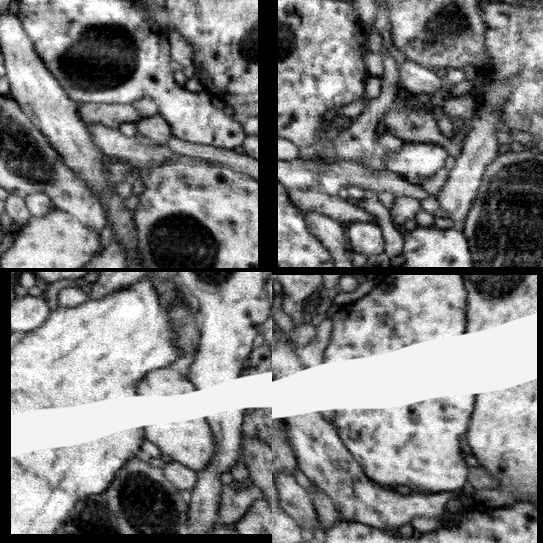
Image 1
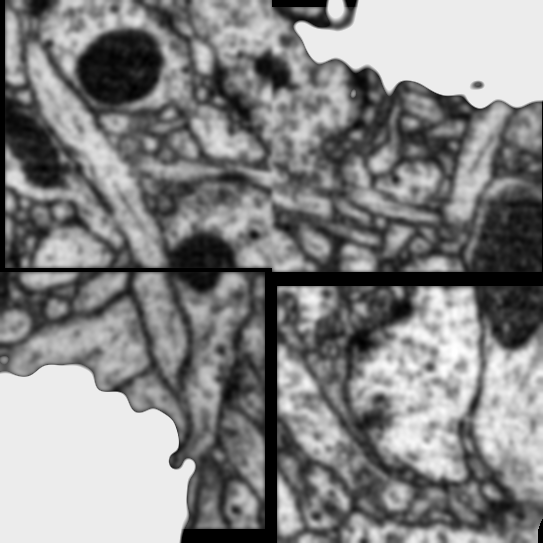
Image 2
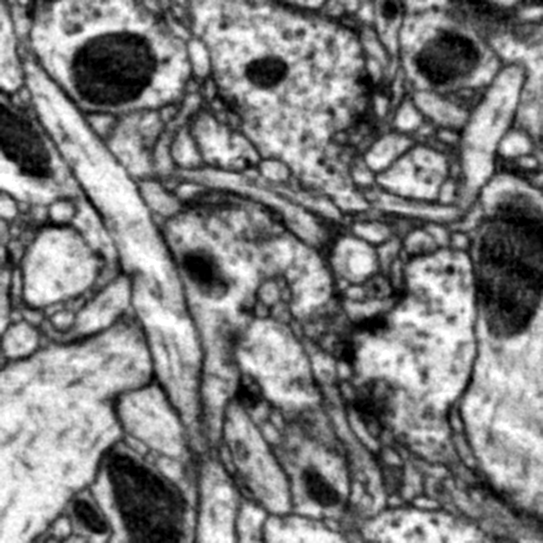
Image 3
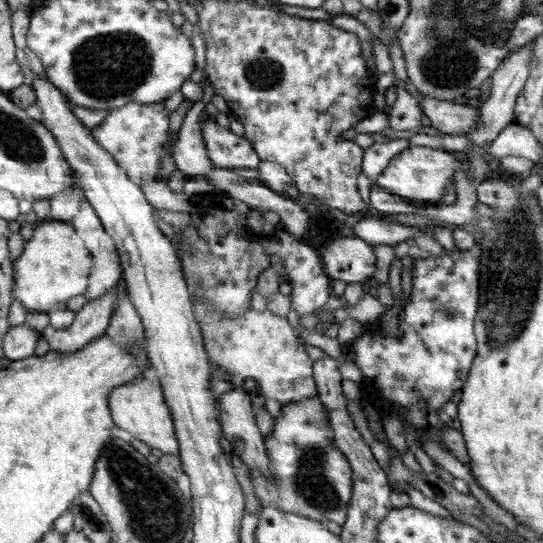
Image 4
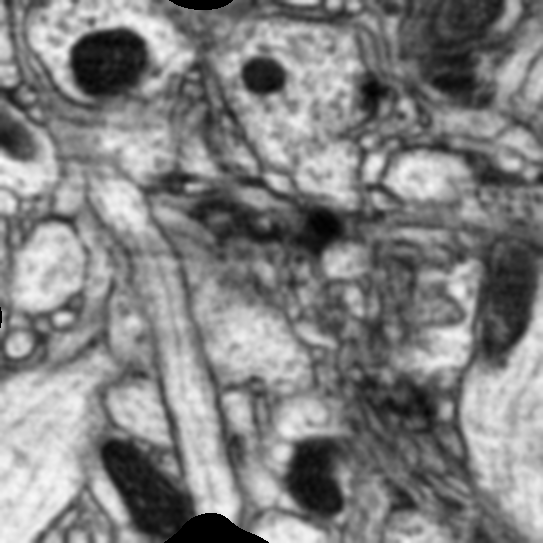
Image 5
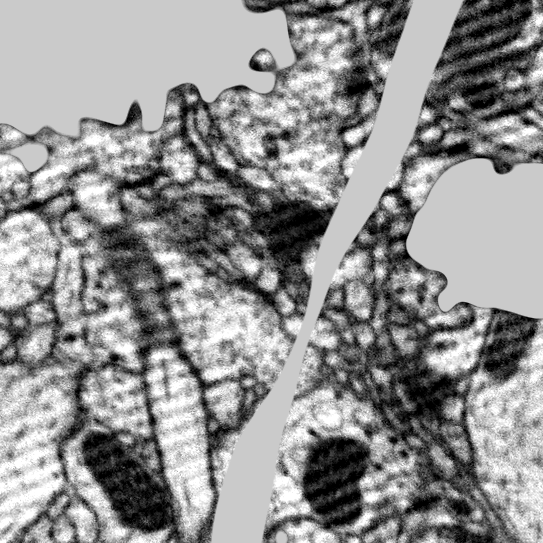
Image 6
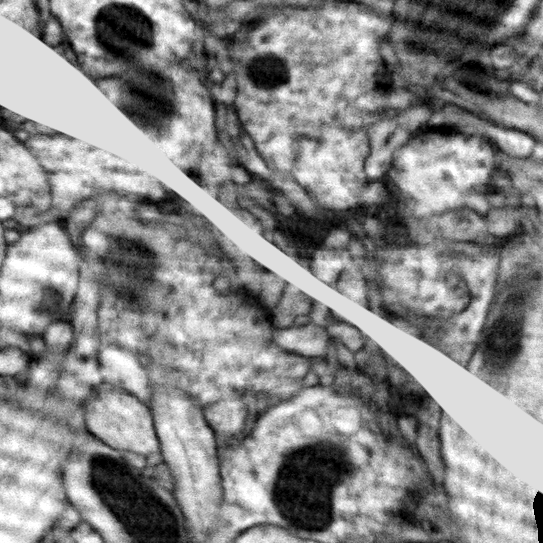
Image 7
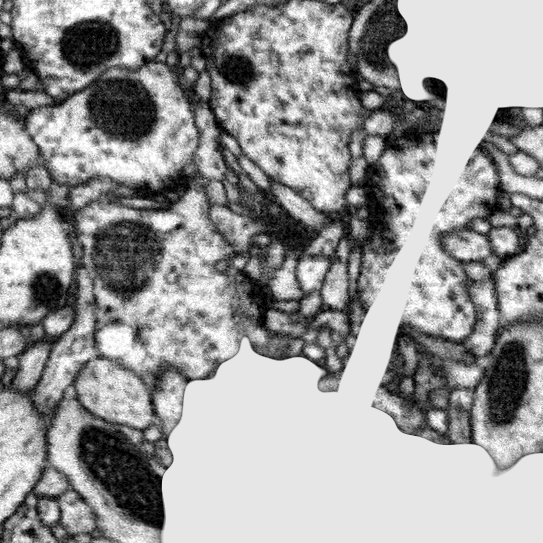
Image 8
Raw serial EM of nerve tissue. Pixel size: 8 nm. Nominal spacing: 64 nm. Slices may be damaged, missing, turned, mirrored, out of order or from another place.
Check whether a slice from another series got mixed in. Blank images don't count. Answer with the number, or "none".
none

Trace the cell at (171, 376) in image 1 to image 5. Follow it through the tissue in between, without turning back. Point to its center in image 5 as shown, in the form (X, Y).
(134, 403)

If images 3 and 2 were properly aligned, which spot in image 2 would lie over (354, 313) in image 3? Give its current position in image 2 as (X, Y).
(359, 327)

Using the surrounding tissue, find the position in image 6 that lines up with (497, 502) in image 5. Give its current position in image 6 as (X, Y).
(506, 504)

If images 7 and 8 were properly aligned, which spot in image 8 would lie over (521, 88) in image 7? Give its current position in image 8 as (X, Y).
(531, 113)

